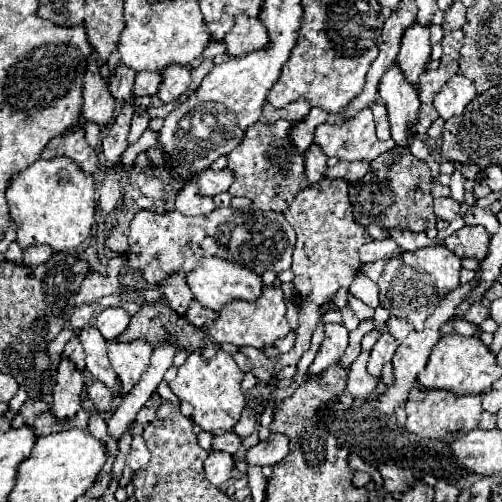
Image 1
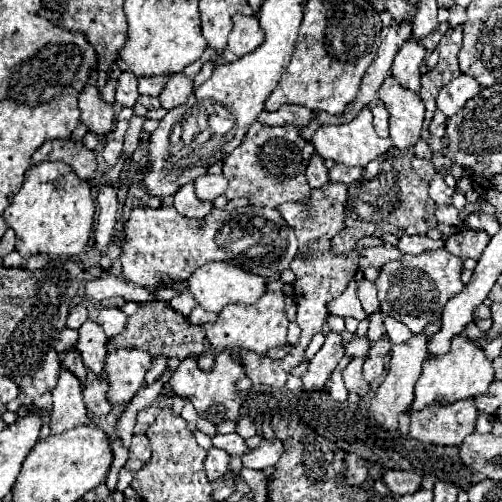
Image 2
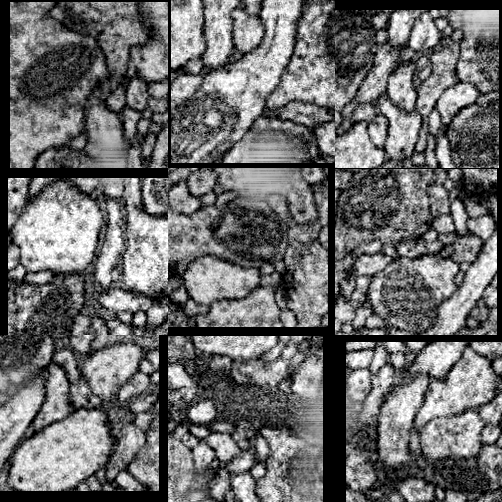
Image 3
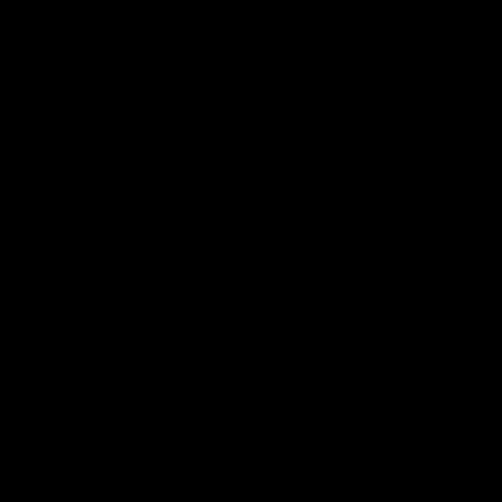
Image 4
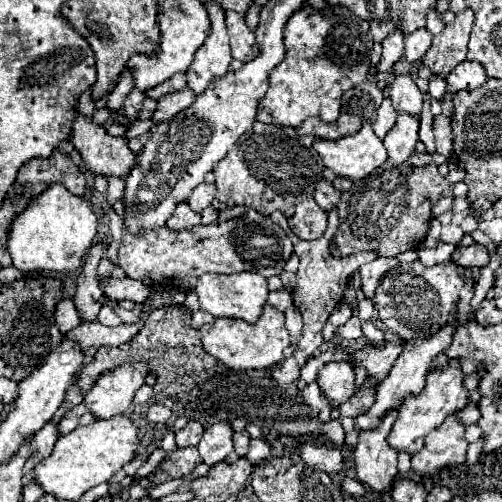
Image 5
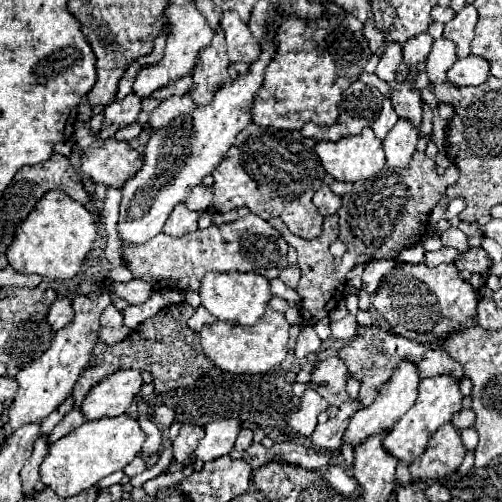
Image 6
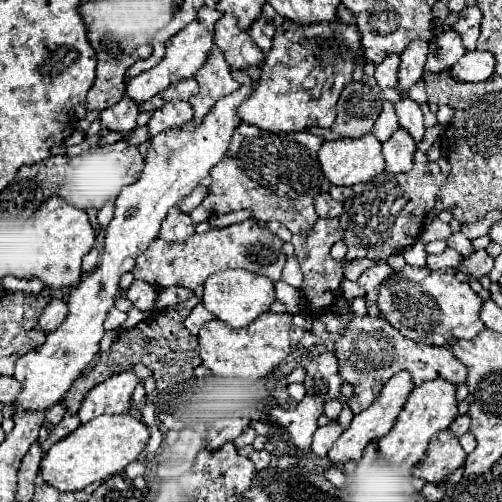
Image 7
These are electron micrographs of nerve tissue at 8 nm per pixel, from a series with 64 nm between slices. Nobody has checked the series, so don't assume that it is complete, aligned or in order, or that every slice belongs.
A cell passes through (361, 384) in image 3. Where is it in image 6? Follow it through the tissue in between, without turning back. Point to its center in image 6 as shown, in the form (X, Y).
(330, 378)

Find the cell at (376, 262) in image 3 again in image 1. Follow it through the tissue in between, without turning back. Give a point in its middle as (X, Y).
(371, 252)

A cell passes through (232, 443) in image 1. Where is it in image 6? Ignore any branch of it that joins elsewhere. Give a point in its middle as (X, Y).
(244, 440)

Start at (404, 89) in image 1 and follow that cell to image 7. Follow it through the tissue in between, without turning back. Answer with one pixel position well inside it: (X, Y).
(399, 150)

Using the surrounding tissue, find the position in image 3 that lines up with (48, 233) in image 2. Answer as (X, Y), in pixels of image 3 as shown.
(55, 244)

